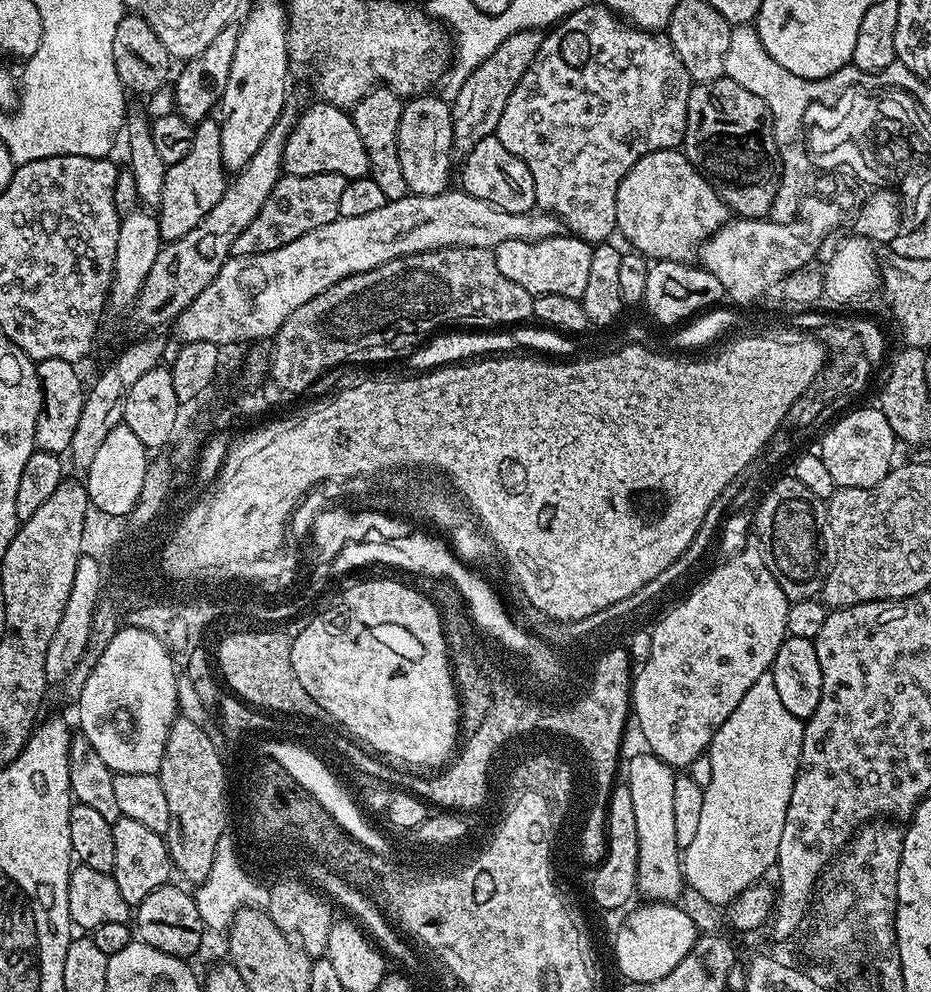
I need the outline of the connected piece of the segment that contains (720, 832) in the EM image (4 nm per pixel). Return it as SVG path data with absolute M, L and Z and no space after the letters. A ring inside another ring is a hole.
M769 671L762 674L750 690L746 690L742 702L734 706L734 714L730 714L714 734L706 752L706 761L712 767L712 773L704 784L698 831L690 846L682 852L687 887L698 890L710 902L727 906L736 896L757 883L767 868L769 871L775 865L782 825L786 823L786 806L790 806L790 794L794 790L800 765L804 725L803 719L790 714L783 706L779 686Z

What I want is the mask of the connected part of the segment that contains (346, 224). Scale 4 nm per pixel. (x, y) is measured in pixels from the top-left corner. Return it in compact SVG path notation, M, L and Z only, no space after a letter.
M463 190L439 192L436 196L409 194L398 198L397 201L388 201L371 214L361 214L358 218L340 216L326 226L318 226L318 230L310 230L310 234L302 234L302 238L294 238L294 242L286 242L286 246L278 246L278 250L249 256L230 255L218 271L217 277L175 319L174 329L176 328L177 334L181 336L179 339L186 344L214 342L227 346L244 344L247 340L264 342L260 340L267 341L275 337L276 331L284 325L286 318L290 318L290 314L294 314L294 310L298 310L298 306L306 306L310 298L322 294L330 286L345 280L347 276L362 274L391 260L413 256L419 252L433 252L439 248L494 250L507 240L525 240L532 244L536 240L554 238L561 235L561 232L562 225L557 216L543 210L510 214L490 202L482 202L482 198L466 194Z

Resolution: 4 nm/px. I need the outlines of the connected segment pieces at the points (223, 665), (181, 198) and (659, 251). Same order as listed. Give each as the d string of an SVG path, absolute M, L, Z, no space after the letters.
M229 631L223 640L217 648L214 648L214 660L218 665L219 675L223 683L225 685L228 683L232 687L229 689L245 704L255 709L267 710L272 714L282 712L285 717L324 716L322 706L318 706L314 698L305 696L303 688L300 688L292 674L288 665L288 641L284 639L284 634L233 636Z
M215 119L201 120L191 129L192 141L188 149L168 166L166 182L162 186L162 202L158 209L161 241L169 242L182 238L196 226L210 210L214 209L224 191L228 189L230 180L222 162L222 142L220 126Z
M674 148L651 152L650 154L646 154L638 162L634 162L634 166L628 171L626 178L622 178L622 182L616 191L616 227L619 235L624 235L625 238L632 243L629 245L631 245L635 251L639 252L641 256L648 257L649 261L652 262L657 260L691 261L693 257L699 253L700 249L704 247L704 241L714 235L721 226L728 223L729 219L730 209L724 204L724 199L721 198L719 191L717 191L714 185L684 157L683 151Z

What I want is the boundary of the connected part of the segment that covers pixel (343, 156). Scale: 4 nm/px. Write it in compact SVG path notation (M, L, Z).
M315 102L296 117L296 125L284 147L284 172L290 176L342 174L348 181L368 175L366 146L354 130L351 115L332 104Z

